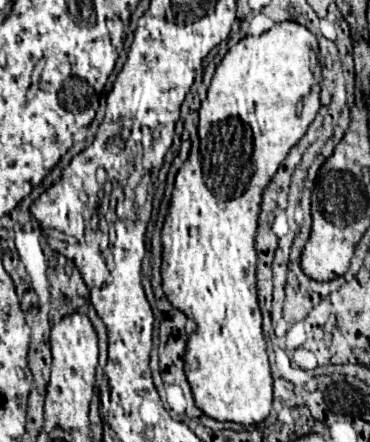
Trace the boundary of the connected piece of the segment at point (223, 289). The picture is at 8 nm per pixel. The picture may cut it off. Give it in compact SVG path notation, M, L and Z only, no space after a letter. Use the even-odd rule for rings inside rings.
M280 22L274 24L268 32L262 36L246 36L240 40L234 48L228 50L228 54L222 58L220 66L214 72L212 84L208 88L208 96L202 102L200 108L200 124L198 124L198 134L200 134L200 148L198 148L198 160L188 158L184 166L180 168L176 176L176 186L172 192L172 202L168 208L168 216L162 228L162 288L166 298L174 308L186 314L186 318L196 322L196 332L188 336L186 342L186 376L194 392L196 406L210 418L220 420L220 422L236 422L236 424L260 424L268 418L272 410L272 398L274 398L274 378L270 372L268 364L268 354L266 354L266 342L262 334L262 312L258 306L258 288L256 288L256 268L258 268L258 252L256 252L256 228L258 228L258 216L260 216L260 200L264 194L264 188L268 188L272 176L288 156L290 148L300 142L300 138L306 134L308 126L316 118L320 110L320 80L322 80L322 64L318 60L318 40L316 36L304 28L302 24L296 22Z

